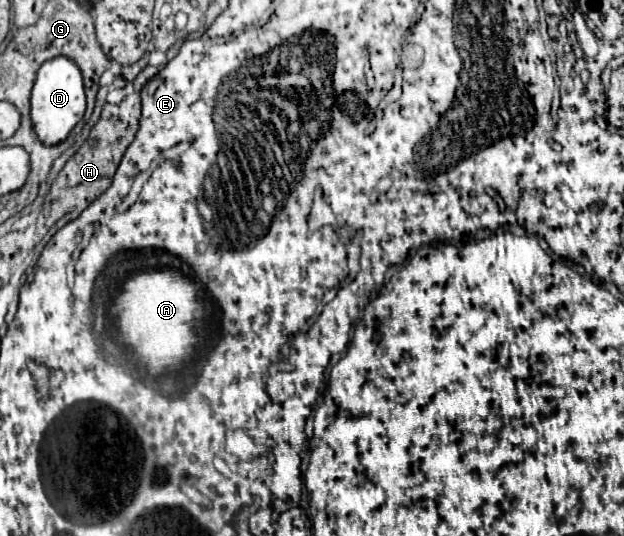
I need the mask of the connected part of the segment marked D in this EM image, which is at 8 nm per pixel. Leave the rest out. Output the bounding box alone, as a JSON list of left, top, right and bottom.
[31,55,85,145]

